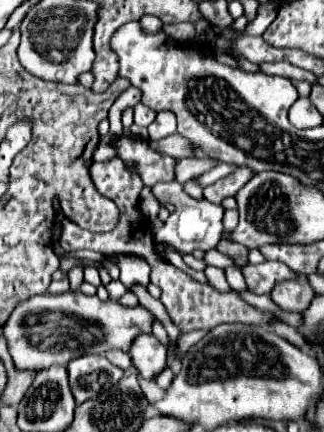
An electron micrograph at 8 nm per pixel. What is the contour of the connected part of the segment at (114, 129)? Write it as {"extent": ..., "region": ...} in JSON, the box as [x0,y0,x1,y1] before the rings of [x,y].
{"extent":[100,87,142,143],"region":[[[128,87],[128,89],[126,89],[126,91],[116,99],[116,103],[112,105],[110,115],[108,115],[108,119],[110,119],[110,131],[108,131],[106,137],[100,139],[100,143],[112,143],[114,139],[118,139],[118,135],[122,135],[120,115],[122,115],[124,109],[138,105],[140,99],[142,99],[142,91],[140,91],[138,87]]]}

